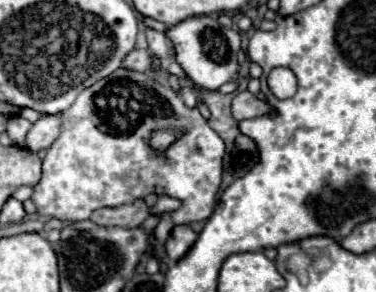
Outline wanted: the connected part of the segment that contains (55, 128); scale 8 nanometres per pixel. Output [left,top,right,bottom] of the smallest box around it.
[27,115,61,151]

